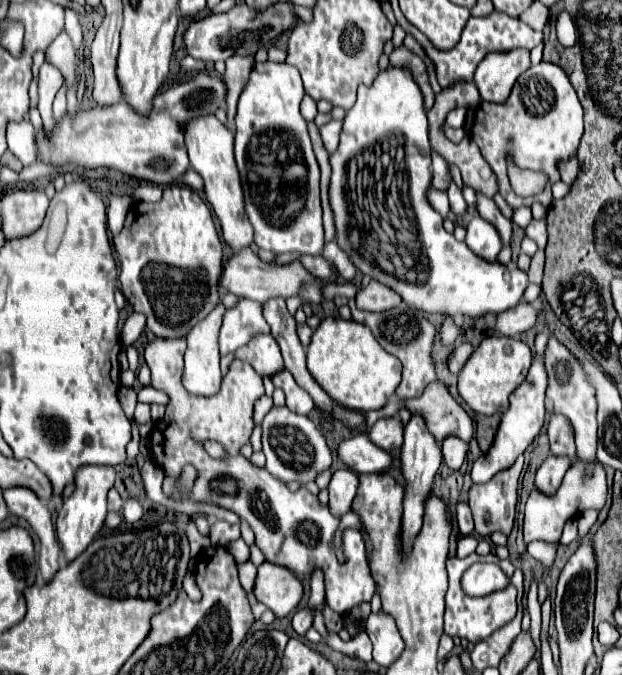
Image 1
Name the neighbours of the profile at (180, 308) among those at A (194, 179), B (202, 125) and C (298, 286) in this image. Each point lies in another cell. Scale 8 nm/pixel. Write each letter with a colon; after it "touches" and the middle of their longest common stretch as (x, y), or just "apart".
A: touches (192, 188)
B: touches (211, 210)
C: touches (220, 277)

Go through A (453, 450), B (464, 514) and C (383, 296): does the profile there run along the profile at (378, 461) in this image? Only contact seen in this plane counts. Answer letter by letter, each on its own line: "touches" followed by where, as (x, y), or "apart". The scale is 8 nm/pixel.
A: apart
B: apart
C: apart

